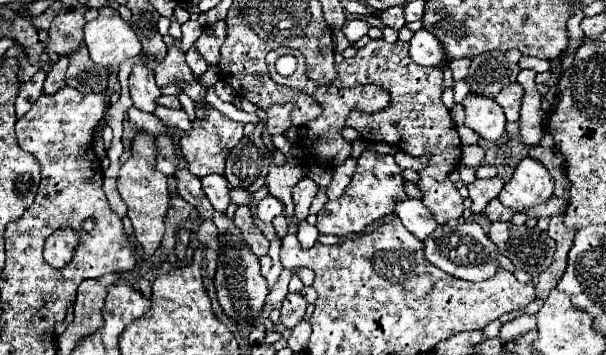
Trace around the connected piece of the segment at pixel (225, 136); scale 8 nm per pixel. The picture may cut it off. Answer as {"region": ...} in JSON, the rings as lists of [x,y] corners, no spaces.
{"region":[[[205,105],[205,115],[201,119],[191,121],[191,131],[187,131],[181,139],[179,139],[179,147],[189,163],[189,171],[197,177],[203,175],[223,175],[223,167],[225,167],[225,159],[227,153],[233,151],[233,147],[239,143],[239,139],[243,137],[243,123],[235,123],[231,121],[227,115],[215,111],[213,107]]]}

